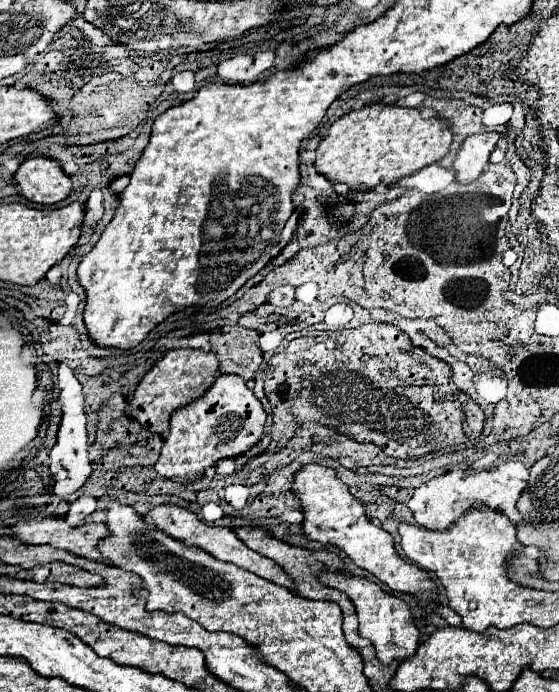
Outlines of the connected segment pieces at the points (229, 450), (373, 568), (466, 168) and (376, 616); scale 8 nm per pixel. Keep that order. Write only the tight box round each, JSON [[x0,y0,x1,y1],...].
[[155,374,265,482],[291,462,435,604],[453,132,501,182],[319,570,421,664]]

